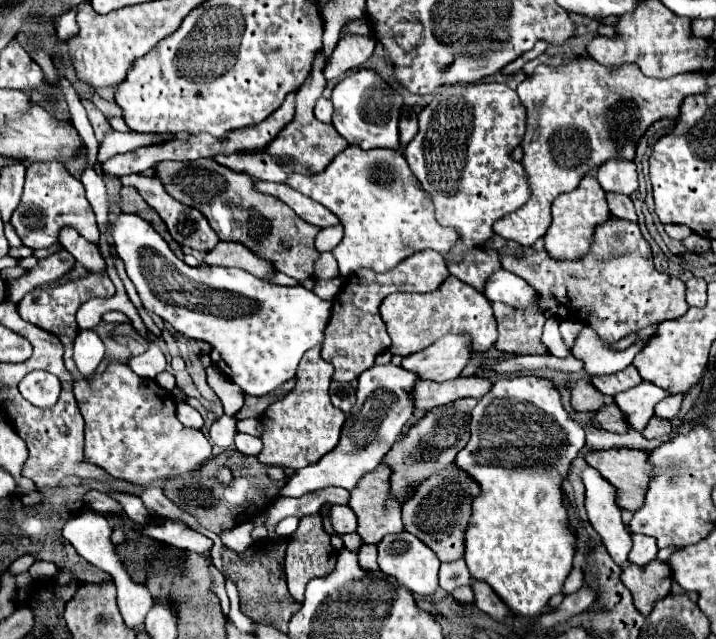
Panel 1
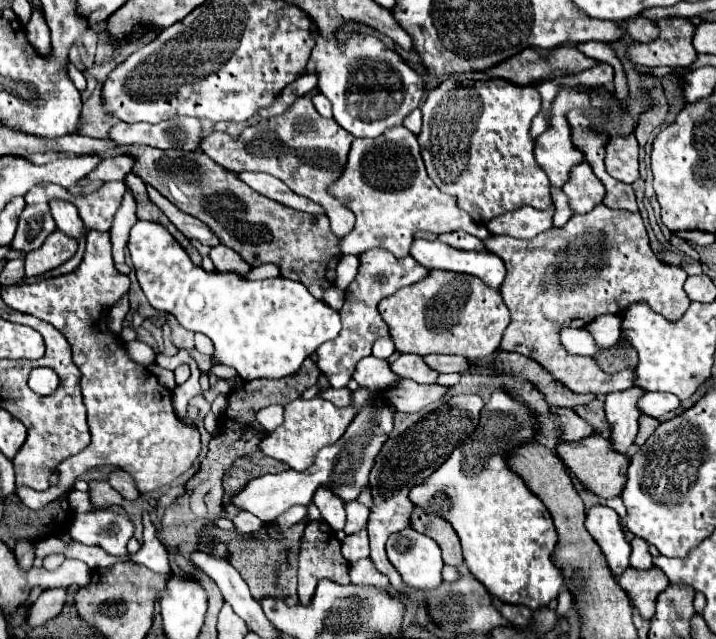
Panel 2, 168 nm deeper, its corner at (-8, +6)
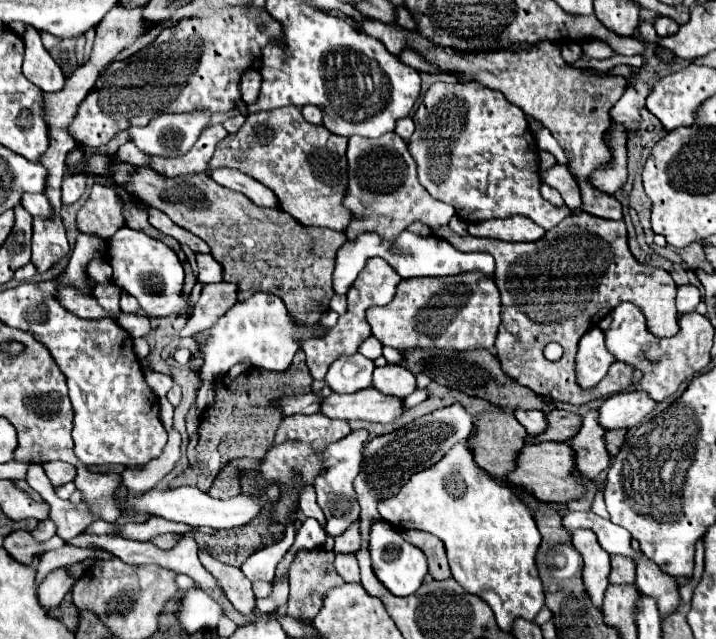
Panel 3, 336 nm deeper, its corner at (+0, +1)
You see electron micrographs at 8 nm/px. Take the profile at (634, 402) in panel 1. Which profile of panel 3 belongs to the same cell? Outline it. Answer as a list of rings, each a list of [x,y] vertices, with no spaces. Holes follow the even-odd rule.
[[[591,409],[583,417],[583,427],[579,435],[571,441],[577,457],[577,469],[581,471],[583,477],[595,479],[603,469],[611,465],[611,455],[607,453],[607,443],[605,443],[605,429],[597,425],[597,409]]]

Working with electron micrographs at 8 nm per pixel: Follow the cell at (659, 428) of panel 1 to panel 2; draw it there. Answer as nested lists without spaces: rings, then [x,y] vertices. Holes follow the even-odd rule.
[[[641,416],[641,418],[639,418],[639,432],[637,432],[637,436],[635,436],[635,444],[637,444],[637,446],[645,444],[645,440],[653,434],[653,428],[657,428],[657,424],[659,424],[659,420],[655,420],[655,418],[651,418],[651,416]]]

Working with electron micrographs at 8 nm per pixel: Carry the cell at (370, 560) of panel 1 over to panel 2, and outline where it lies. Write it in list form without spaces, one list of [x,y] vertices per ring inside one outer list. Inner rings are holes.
[[[369,558],[359,560],[357,564],[351,566],[351,582],[357,586],[375,586],[383,592],[389,590],[389,580],[385,580],[385,576],[381,576],[373,568],[373,562]]]

